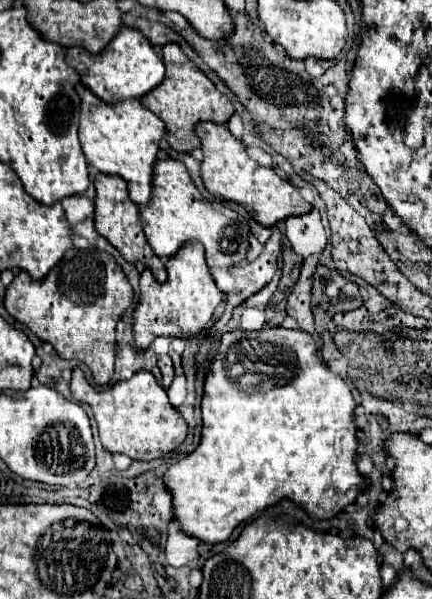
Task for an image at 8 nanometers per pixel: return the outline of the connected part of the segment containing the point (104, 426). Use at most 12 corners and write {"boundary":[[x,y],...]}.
{"boundary":[[149,371],[95,389],[71,393],[93,409],[109,453],[153,461],[187,437]]}

